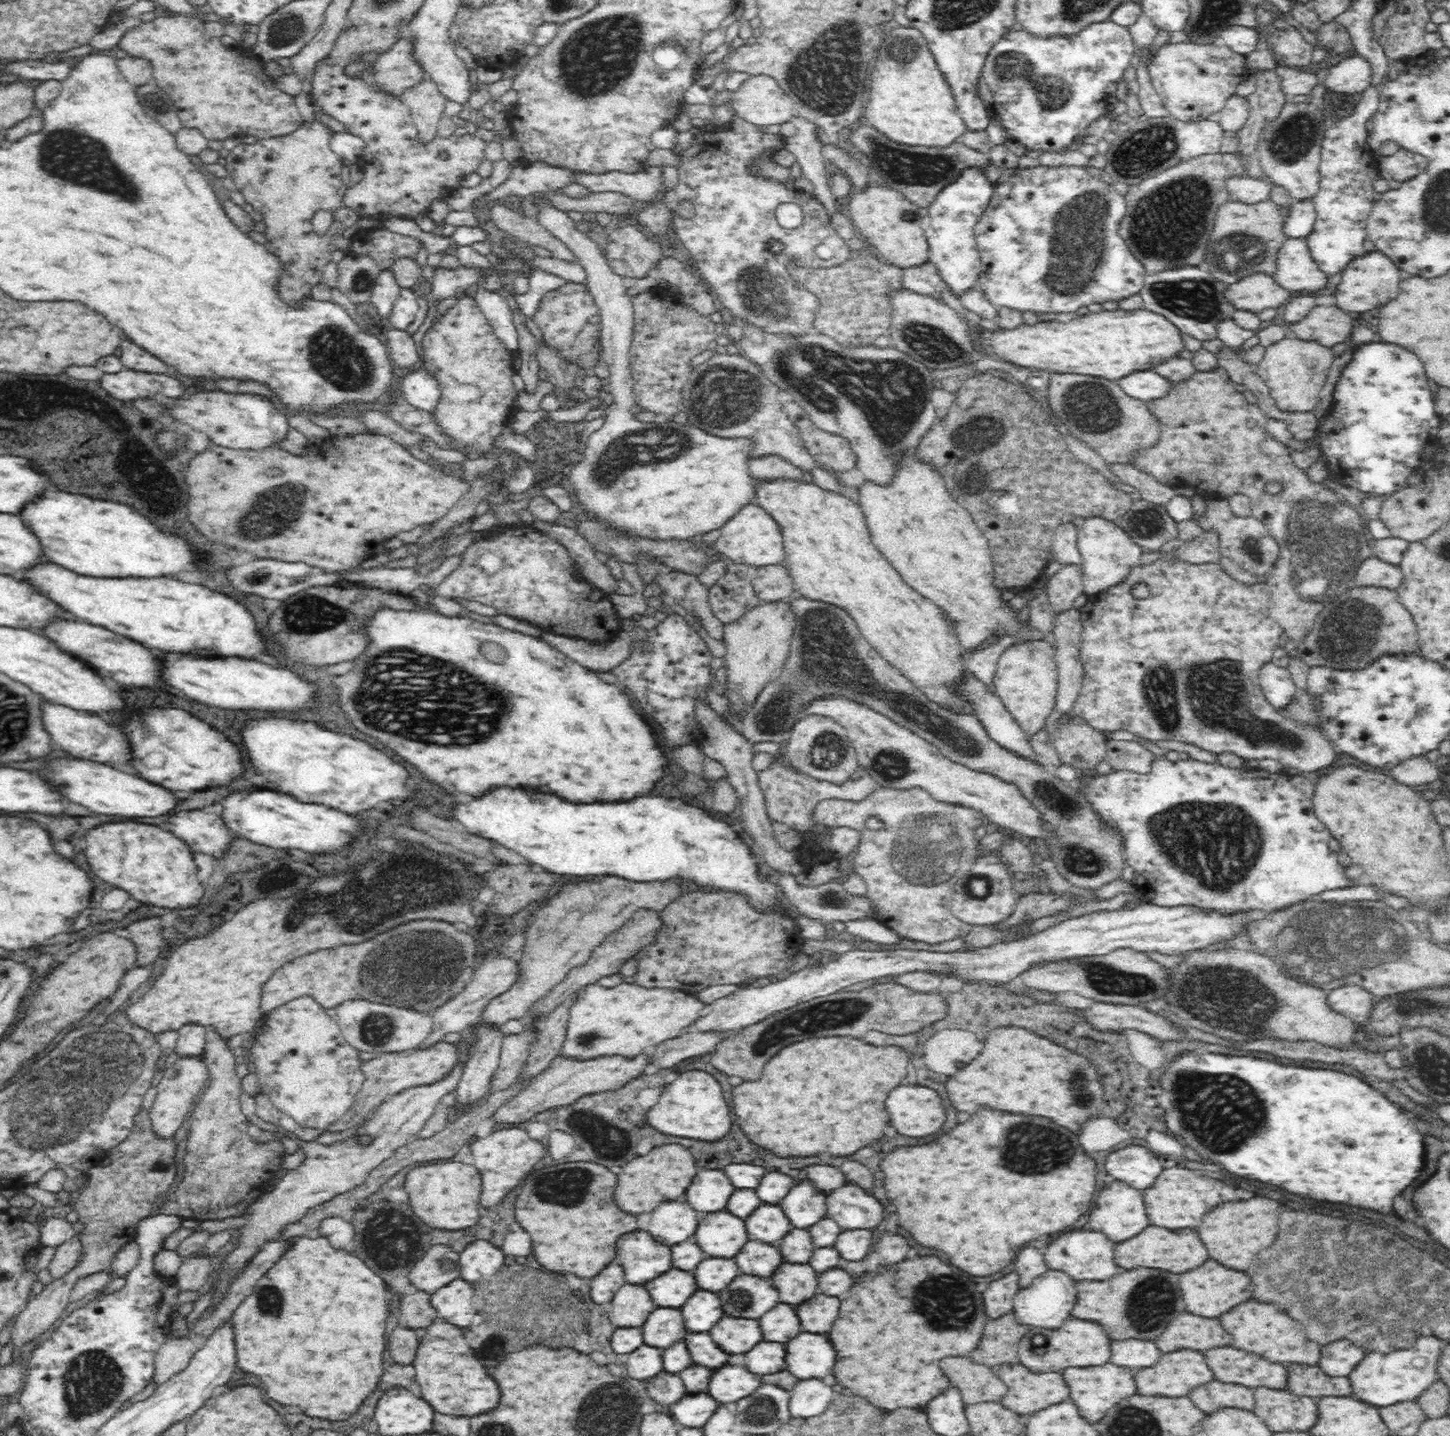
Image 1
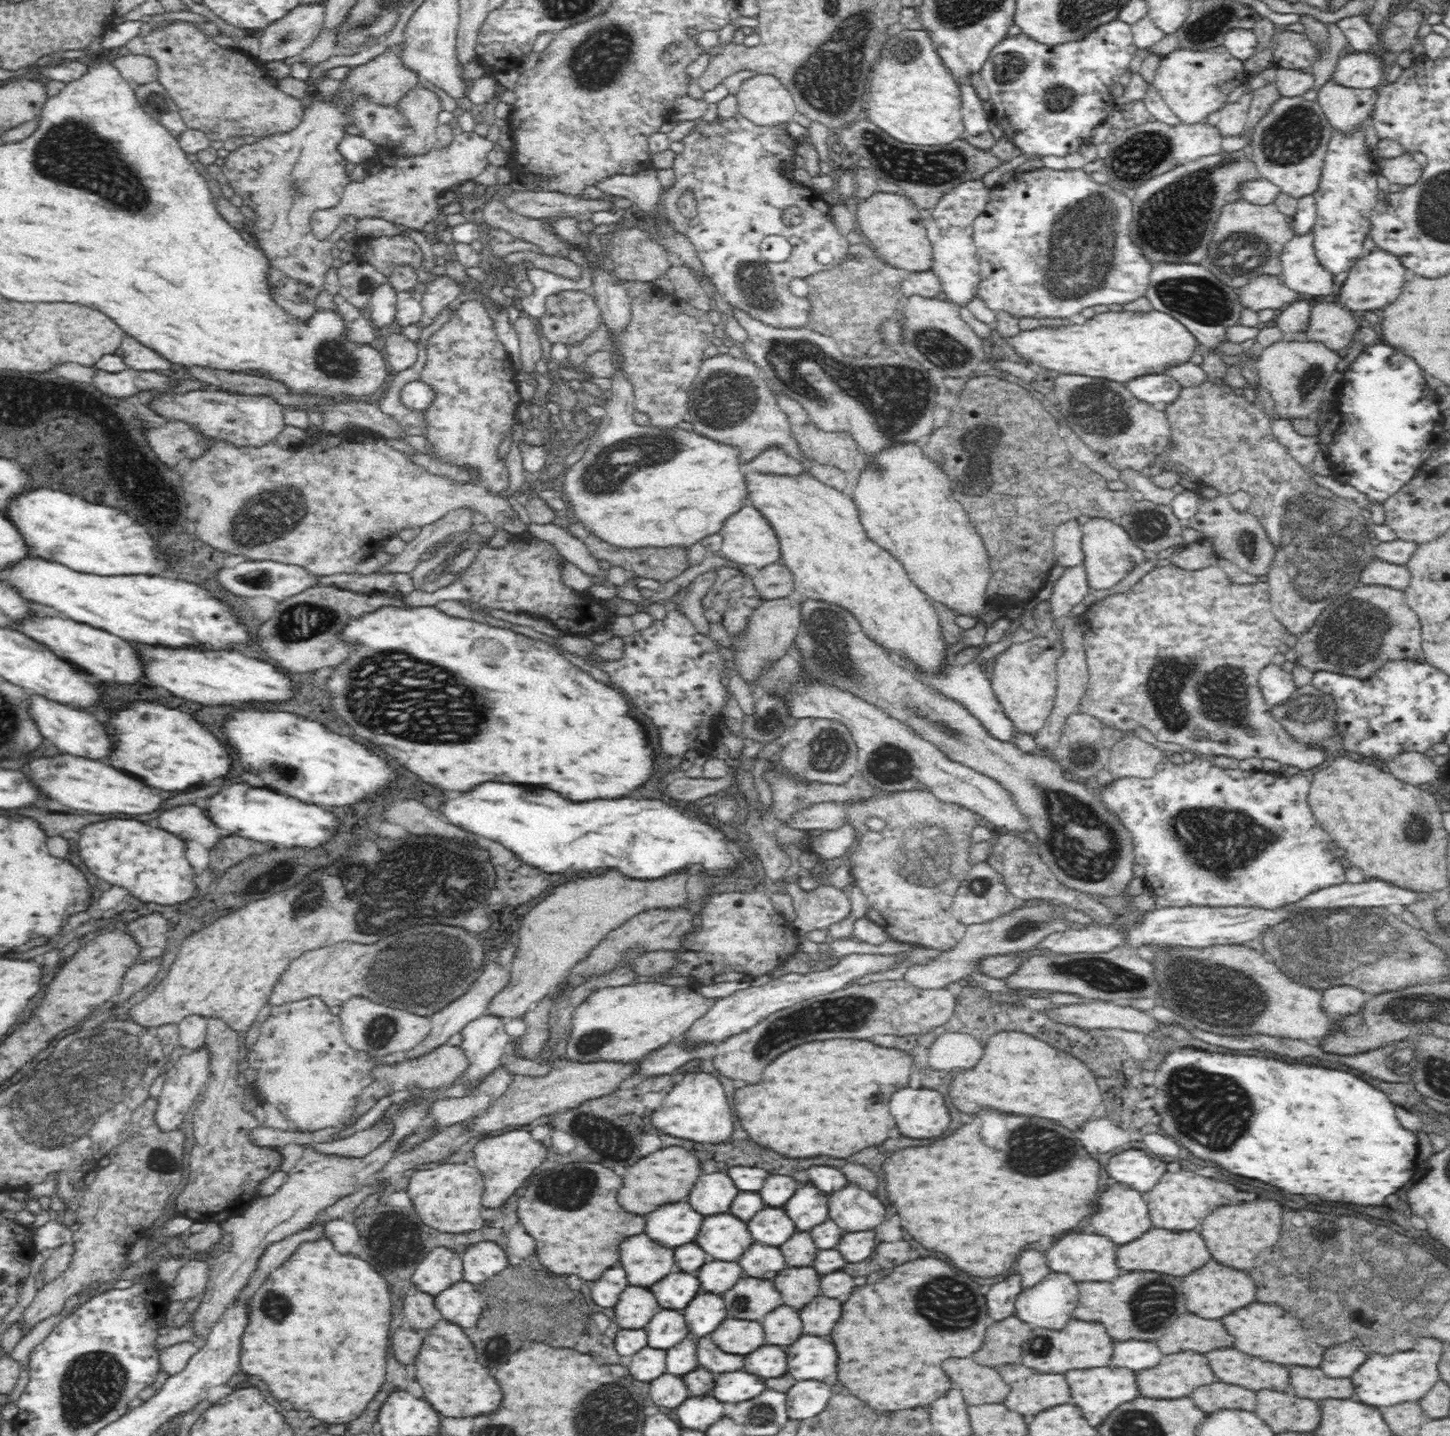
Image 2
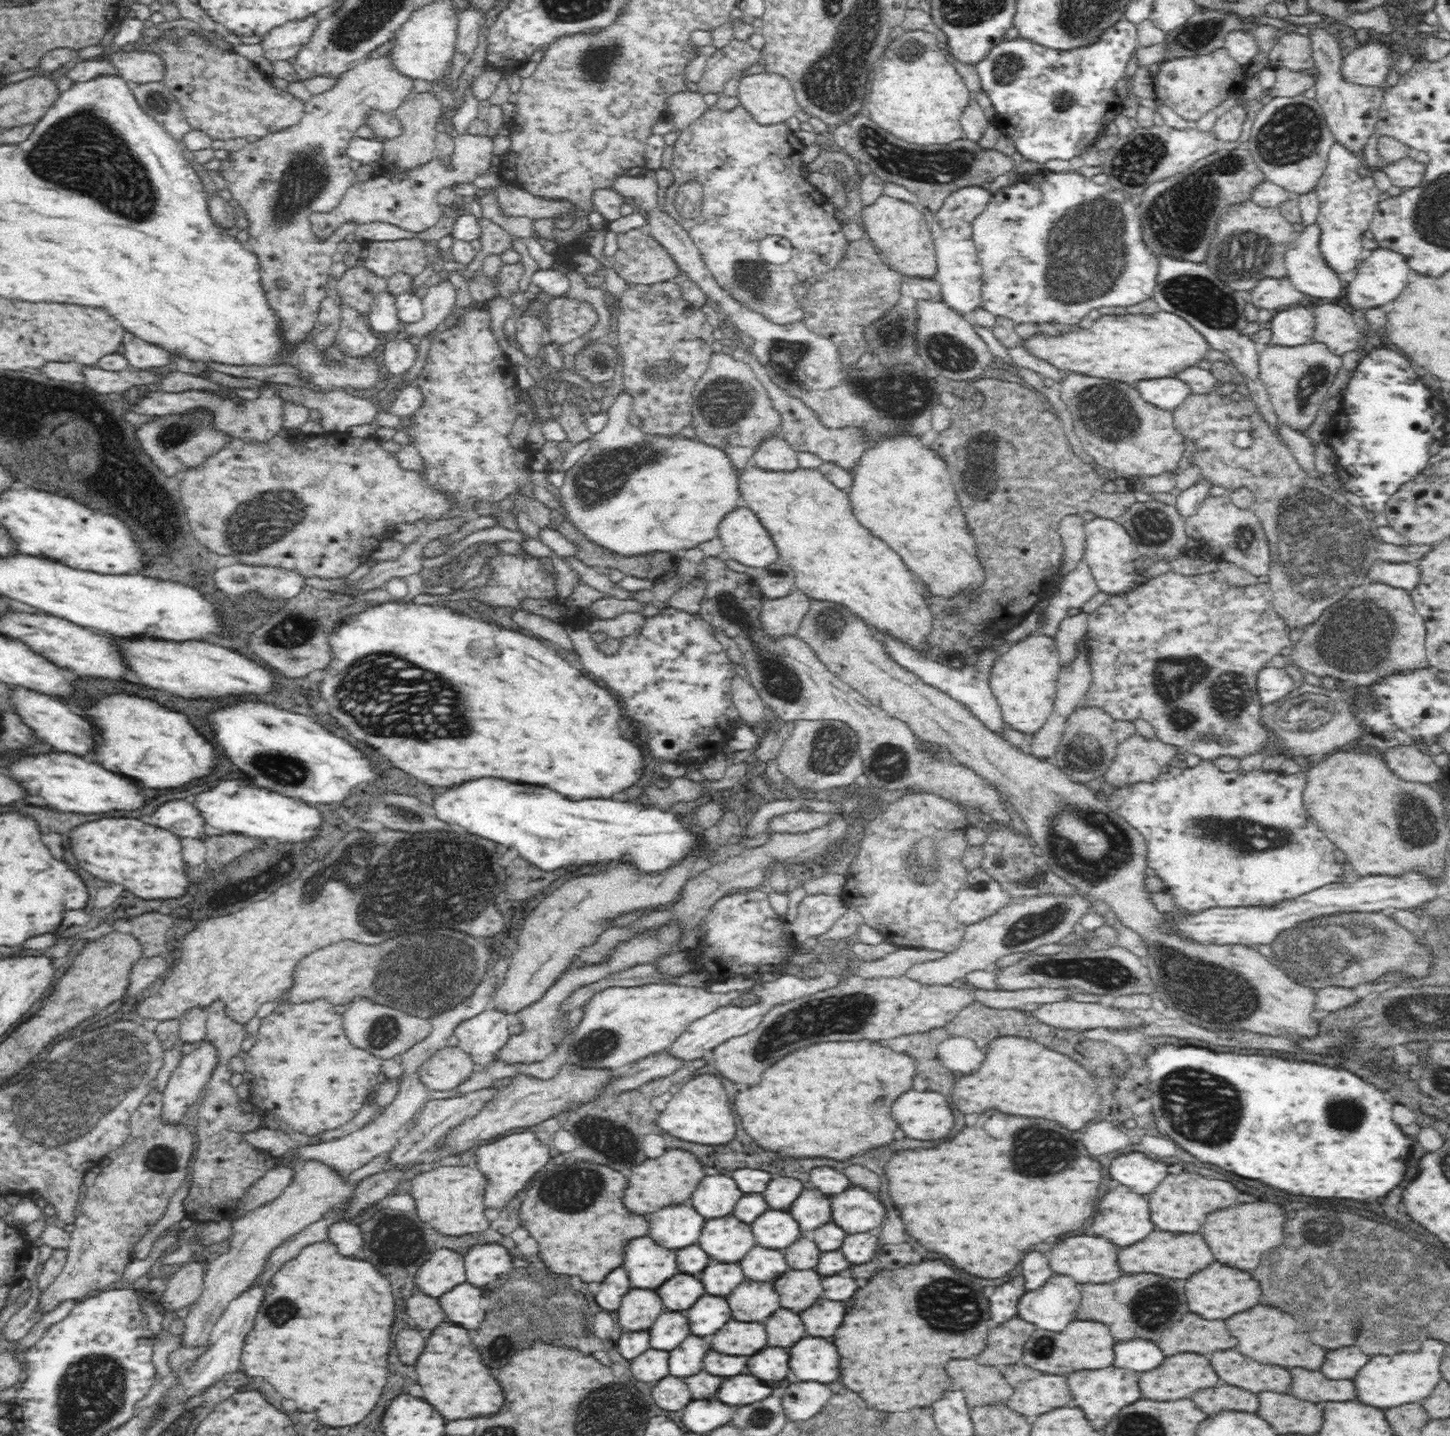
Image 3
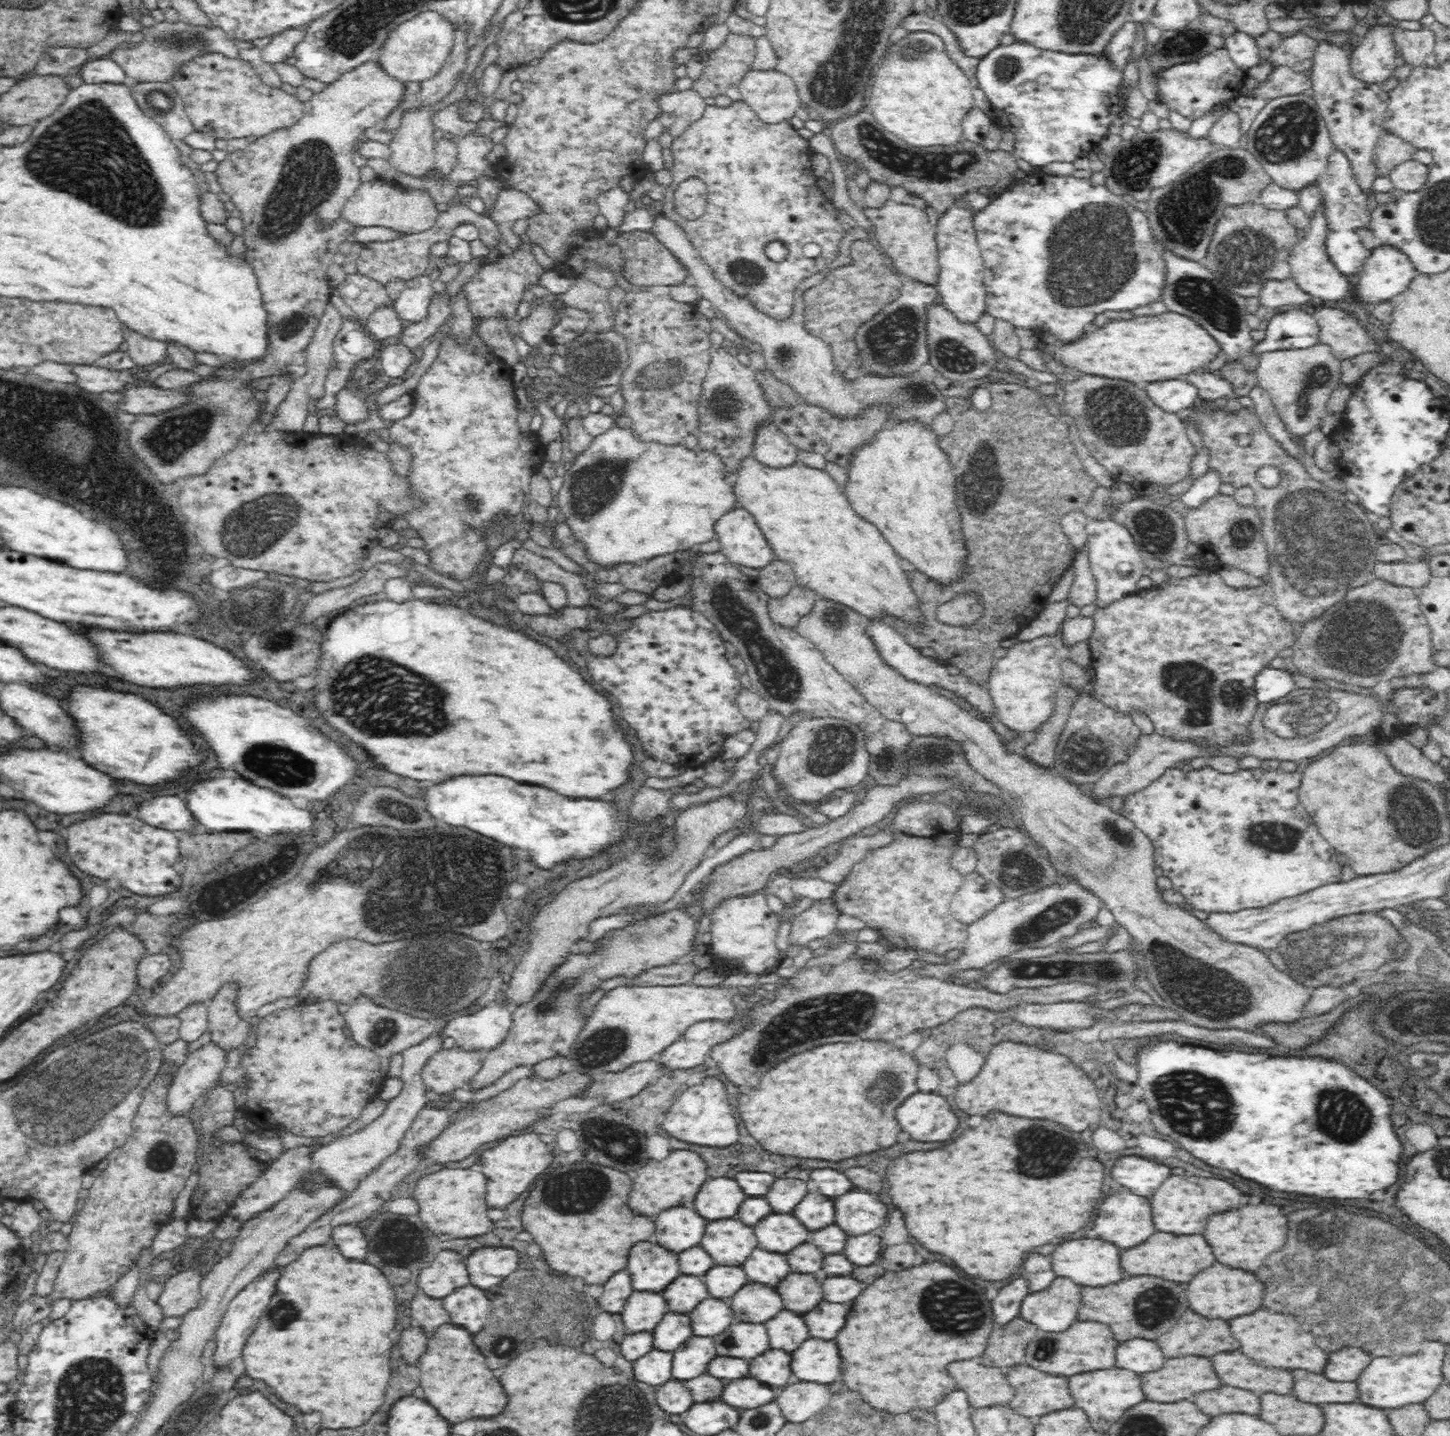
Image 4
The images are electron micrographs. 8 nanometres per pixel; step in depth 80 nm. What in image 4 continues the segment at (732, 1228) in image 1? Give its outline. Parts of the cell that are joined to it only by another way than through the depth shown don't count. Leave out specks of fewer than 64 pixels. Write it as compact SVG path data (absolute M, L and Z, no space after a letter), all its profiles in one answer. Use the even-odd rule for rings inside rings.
M734 1217L709 1221L700 1246L714 1259L716 1265L736 1267L742 1267L753 1250L759 1247L753 1227L746 1226L740 1219Z

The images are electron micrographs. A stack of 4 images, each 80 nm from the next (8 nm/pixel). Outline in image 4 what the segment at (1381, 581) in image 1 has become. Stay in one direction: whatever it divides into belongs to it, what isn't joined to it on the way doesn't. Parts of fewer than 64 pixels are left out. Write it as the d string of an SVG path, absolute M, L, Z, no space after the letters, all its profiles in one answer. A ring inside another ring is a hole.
M1407 559L1399 562L1376 561L1374 578L1384 579L1398 586L1420 590L1432 580L1430 565L1425 560Z

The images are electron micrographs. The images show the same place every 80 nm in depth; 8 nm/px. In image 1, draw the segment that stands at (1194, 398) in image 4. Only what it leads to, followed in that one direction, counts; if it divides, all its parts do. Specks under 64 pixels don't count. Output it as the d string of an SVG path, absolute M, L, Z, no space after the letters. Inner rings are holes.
M1150 370L1134 372L1133 375L1118 380L1118 383L1128 395L1145 403L1166 398L1170 394L1170 388L1174 388L1175 384L1174 381Z

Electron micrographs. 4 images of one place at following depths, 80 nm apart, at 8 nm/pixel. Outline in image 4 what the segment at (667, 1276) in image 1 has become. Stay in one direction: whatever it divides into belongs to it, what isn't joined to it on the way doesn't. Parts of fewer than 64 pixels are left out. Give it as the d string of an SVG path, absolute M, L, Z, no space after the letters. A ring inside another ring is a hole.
M682 1274L670 1282L661 1294L667 1302L669 1312L686 1315L692 1312L702 1300L711 1296L702 1277Z

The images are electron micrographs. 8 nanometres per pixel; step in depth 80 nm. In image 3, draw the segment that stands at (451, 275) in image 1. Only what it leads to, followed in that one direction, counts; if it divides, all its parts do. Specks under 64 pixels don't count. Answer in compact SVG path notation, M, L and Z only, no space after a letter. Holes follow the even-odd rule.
M442 280L436 285L427 287L422 296L424 317L420 321L409 323L401 338L424 338L438 329L442 322L455 309L456 289L449 280Z

